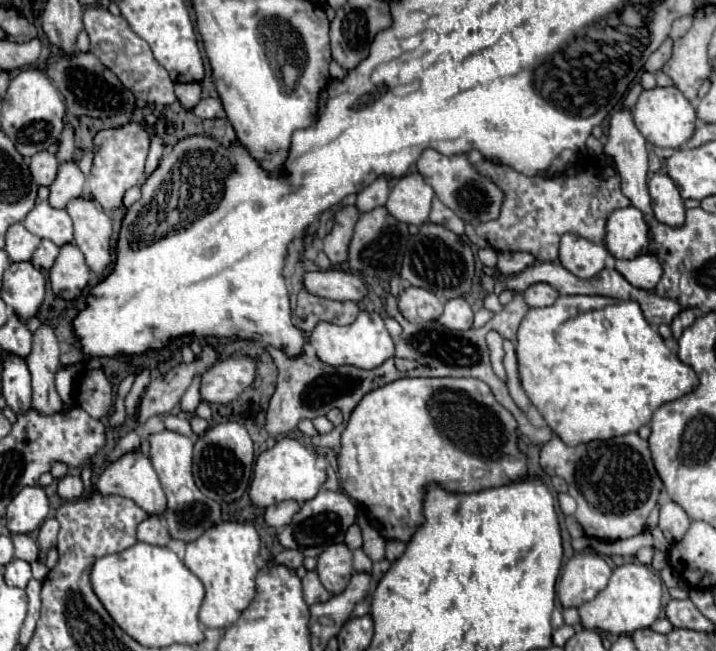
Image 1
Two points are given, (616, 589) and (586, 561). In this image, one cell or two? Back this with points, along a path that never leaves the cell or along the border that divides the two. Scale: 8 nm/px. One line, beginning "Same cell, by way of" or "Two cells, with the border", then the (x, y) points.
Two cells, with the border (577, 608), (581, 604), (591, 601), (601, 590), (607, 587), (614, 566)

